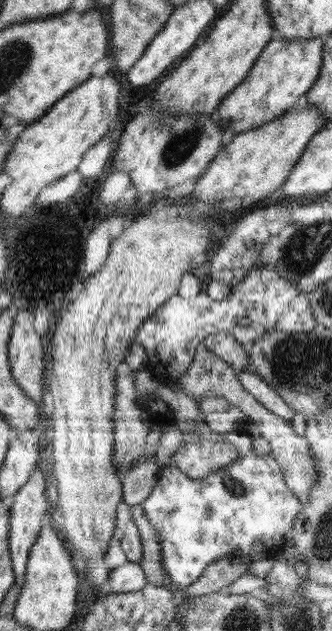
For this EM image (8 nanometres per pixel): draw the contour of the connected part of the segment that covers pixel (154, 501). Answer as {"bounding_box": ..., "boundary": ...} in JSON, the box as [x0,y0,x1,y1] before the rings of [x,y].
{"bounding_box":[140,420,304,593],"boundary":[[[197,420],[194,430],[183,433],[183,442],[189,443],[195,436],[211,441],[231,443],[236,450],[236,459],[226,464],[221,470],[212,472],[201,480],[193,480],[183,474],[172,459],[162,467],[155,488],[140,505],[145,511],[146,519],[155,528],[161,541],[160,556],[162,565],[170,578],[168,589],[176,593],[193,584],[211,562],[228,554],[242,552],[252,558],[274,558],[285,546],[293,543],[293,526],[295,517],[303,510],[304,504],[289,490],[284,479],[284,471],[273,455],[258,456],[253,451],[250,435],[232,430],[225,434],[213,432],[209,425]]]}

